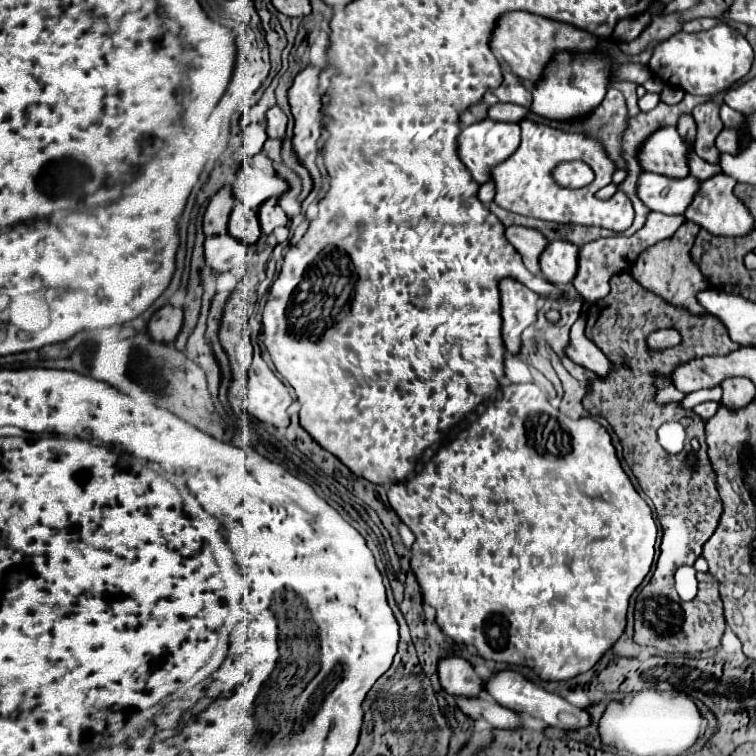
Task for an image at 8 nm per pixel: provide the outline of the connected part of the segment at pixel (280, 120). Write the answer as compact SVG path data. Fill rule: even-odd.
M272 106L270 110L266 110L266 134L268 134L268 138L282 140L284 132L286 132L286 122L288 122L288 118L280 106Z

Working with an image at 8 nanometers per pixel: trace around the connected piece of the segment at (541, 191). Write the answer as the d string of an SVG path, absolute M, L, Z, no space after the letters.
M522 120L522 144L508 160L504 160L492 170L492 180L496 184L494 202L504 210L510 210L522 216L540 218L540 220L574 222L574 224L585 226L602 227L617 233L622 233L630 228L634 220L634 210L625 193L618 191L608 200L598 200L594 196L596 188L592 184L582 190L562 188L556 184L556 180L552 178L552 170L564 160L586 162L596 174L592 184L598 184L598 188L610 184L610 178L616 170L616 166L606 158L606 152L594 138L586 138L584 134L568 134L558 128L548 128L548 126L534 124L530 120Z

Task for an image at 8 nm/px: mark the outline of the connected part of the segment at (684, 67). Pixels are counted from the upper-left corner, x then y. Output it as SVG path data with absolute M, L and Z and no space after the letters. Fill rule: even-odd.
M718 24L706 32L688 34L678 32L672 38L660 42L654 48L648 68L662 82L682 88L688 94L696 96L714 96L726 92L742 80L752 66L752 48L746 38L740 38L738 32L726 24Z

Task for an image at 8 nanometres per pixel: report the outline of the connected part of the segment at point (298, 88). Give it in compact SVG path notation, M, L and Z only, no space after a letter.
M304 68L292 82L292 86L288 88L288 102L290 102L290 110L294 116L294 136L292 136L292 150L296 154L296 158L306 166L306 170L312 176L314 182L314 190L316 190L316 156L318 156L318 138L322 132L322 96L318 92L318 84L320 84L320 68Z

